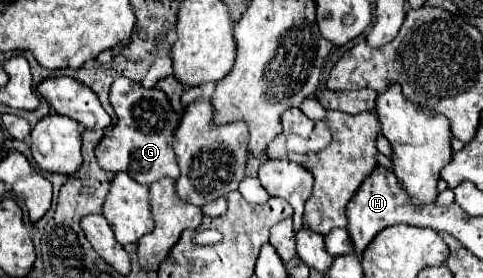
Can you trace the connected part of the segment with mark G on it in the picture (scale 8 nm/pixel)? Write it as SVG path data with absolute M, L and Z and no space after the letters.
M127 77L113 83L109 93L111 107L117 115L117 125L95 147L97 163L103 171L125 171L141 185L151 185L163 177L177 179L179 167L173 153L173 131L179 125L179 115L169 105L169 99L159 89L145 89Z

